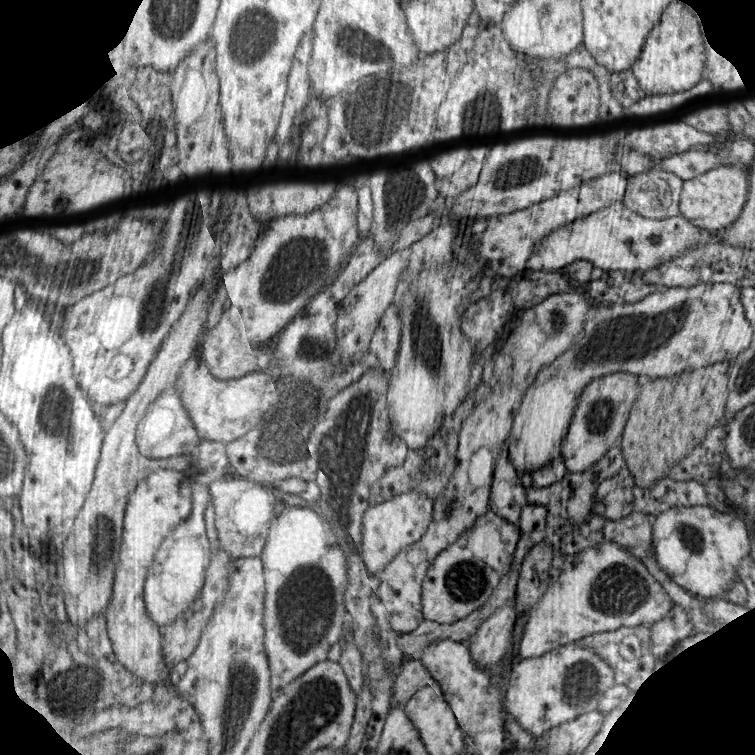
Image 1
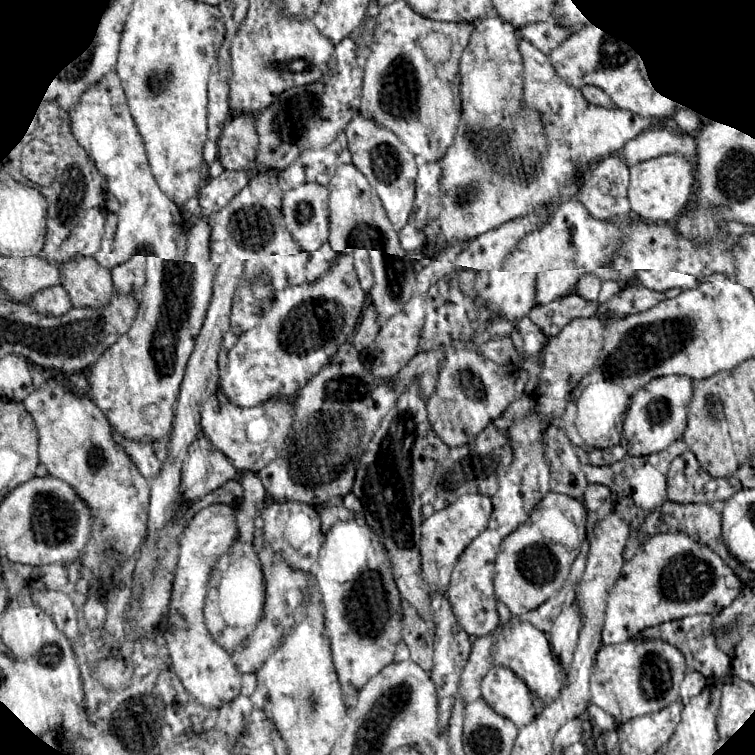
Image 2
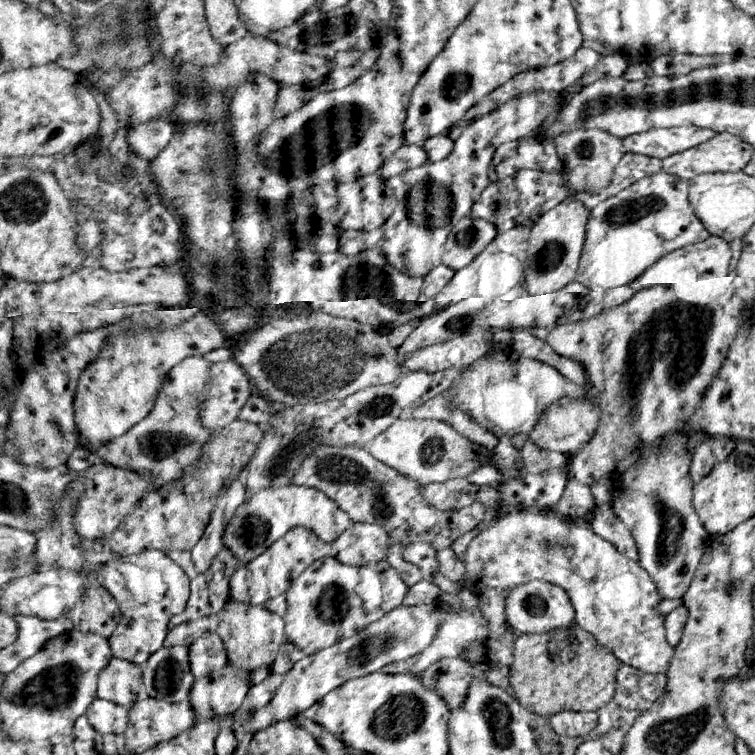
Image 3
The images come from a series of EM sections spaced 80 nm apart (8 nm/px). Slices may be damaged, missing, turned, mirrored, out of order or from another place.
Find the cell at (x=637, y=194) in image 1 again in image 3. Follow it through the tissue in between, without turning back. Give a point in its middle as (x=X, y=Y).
(x=711, y=453)

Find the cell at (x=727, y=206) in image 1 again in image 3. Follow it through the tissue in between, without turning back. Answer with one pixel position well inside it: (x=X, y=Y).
(x=733, y=493)

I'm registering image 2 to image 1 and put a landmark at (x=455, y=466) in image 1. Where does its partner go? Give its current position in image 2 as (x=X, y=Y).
(x=508, y=454)

